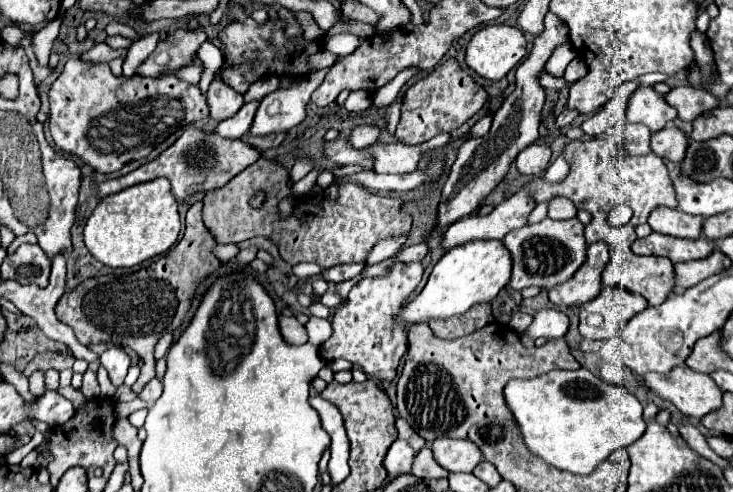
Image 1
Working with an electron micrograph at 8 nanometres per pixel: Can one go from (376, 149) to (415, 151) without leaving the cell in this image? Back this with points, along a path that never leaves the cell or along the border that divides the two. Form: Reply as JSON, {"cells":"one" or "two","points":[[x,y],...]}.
{"cells":"one","points":[[396,158]]}

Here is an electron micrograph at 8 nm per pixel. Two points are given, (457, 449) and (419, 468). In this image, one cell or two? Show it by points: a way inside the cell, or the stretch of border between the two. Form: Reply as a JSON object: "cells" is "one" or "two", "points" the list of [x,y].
{"cells":"two","points":[[430,445],[430,449],[432,450],[435,460],[443,468],[445,468],[445,470],[448,470],[450,473]]}

